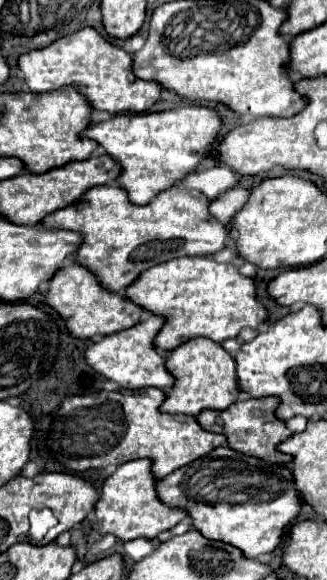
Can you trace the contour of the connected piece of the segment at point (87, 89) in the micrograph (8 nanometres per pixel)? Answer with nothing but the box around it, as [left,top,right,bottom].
[19,26,163,114]

